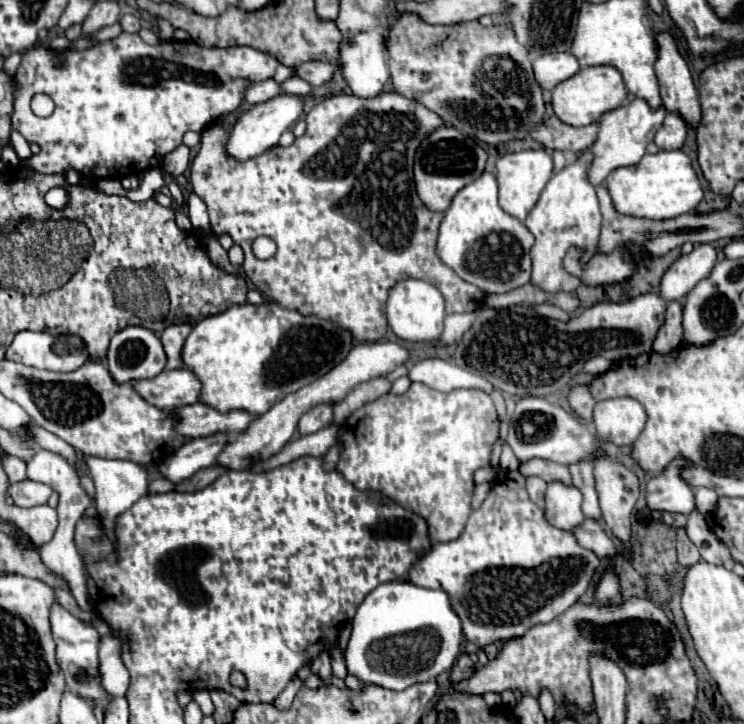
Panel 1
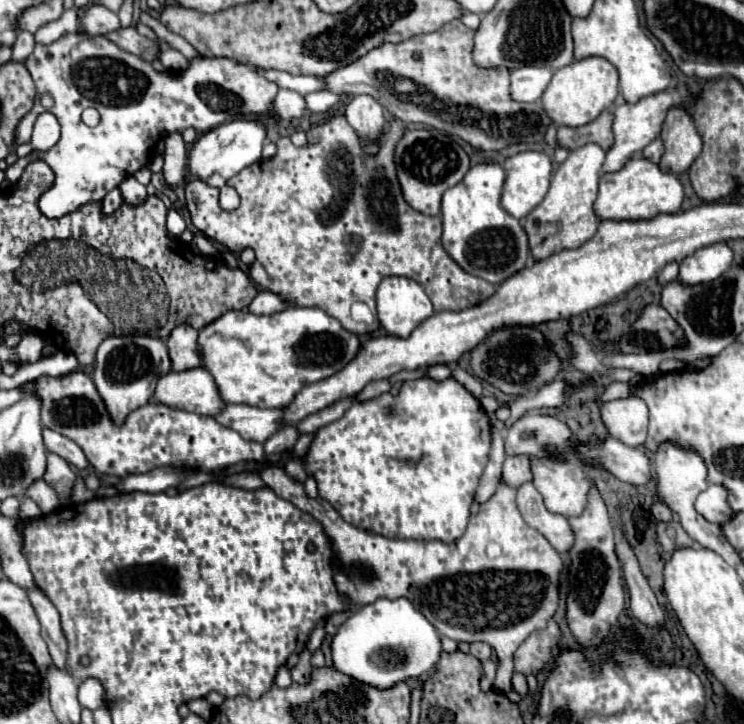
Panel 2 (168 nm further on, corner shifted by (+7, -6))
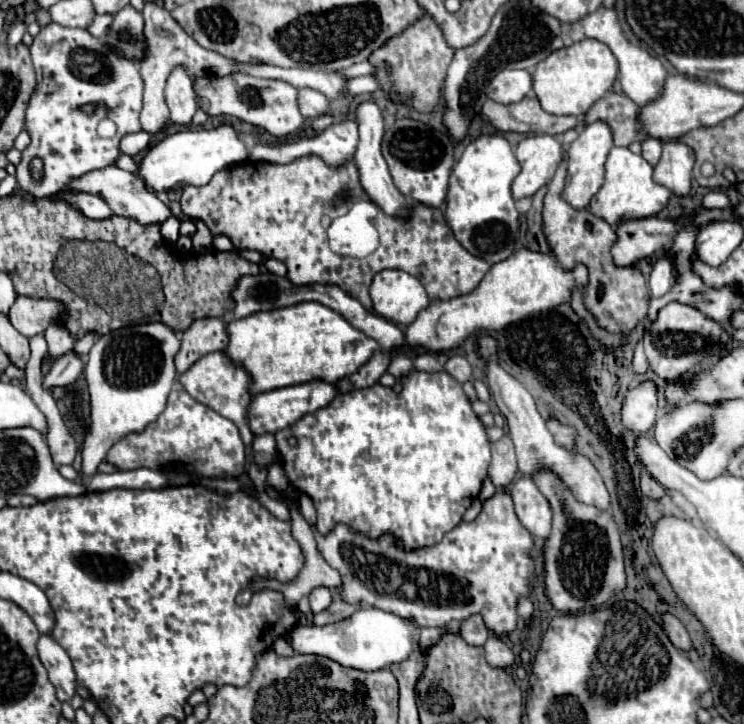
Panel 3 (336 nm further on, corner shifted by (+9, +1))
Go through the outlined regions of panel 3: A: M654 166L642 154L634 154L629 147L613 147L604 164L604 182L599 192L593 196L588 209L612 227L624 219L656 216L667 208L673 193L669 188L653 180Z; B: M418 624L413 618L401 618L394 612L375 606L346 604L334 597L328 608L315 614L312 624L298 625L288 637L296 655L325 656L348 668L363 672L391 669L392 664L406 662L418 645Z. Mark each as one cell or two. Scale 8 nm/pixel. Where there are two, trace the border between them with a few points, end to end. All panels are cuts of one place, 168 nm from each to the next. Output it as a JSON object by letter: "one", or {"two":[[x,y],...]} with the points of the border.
{"A":"one","B":{"two":[[359,606],[350,615],[338,621],[324,625],[311,624]]}}

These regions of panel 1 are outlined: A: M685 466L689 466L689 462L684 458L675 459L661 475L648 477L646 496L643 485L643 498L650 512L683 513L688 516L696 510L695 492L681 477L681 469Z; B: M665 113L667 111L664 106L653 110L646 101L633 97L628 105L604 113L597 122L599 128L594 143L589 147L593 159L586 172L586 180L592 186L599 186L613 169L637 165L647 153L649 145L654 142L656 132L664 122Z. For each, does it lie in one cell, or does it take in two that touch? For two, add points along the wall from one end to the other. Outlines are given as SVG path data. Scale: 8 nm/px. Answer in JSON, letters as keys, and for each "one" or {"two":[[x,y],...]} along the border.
{"A":"one","B":"one"}

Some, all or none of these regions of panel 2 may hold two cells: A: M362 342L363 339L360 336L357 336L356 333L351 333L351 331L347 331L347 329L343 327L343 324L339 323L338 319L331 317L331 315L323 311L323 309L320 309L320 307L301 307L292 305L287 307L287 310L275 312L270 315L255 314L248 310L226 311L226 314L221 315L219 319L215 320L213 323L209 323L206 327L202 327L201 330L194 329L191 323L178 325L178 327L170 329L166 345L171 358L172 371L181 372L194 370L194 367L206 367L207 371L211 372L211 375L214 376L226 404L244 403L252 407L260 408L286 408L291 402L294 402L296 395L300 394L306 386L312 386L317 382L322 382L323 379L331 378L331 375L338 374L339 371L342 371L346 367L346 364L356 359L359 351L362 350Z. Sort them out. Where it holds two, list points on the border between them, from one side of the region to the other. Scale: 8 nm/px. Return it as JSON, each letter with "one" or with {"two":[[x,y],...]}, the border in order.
{"A":{"two":[[200,330],[198,344],[201,350],[202,365]]}}

